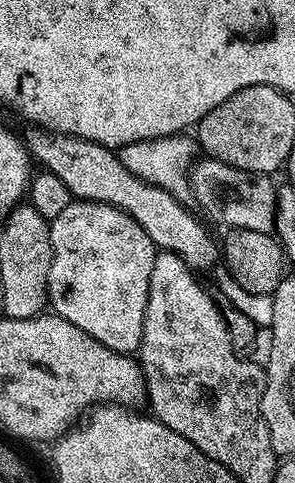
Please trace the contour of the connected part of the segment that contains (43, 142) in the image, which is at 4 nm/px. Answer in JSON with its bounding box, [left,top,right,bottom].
[23,126,219,273]

